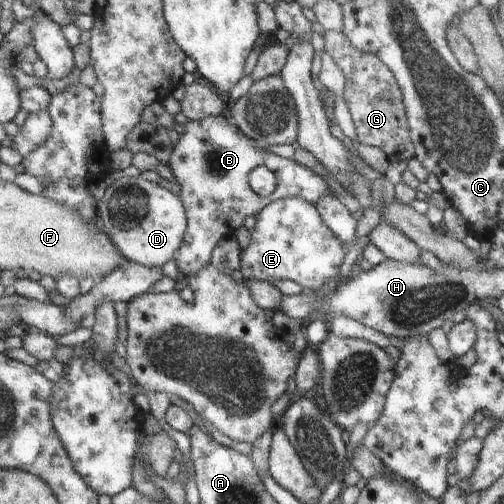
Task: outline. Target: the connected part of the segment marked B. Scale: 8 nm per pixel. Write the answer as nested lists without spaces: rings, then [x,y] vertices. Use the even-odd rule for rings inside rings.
[[[223,114],[207,117],[199,122],[189,121],[185,125],[185,133],[181,135],[178,144],[173,146],[168,166],[174,175],[174,183],[182,186],[180,198],[186,211],[187,228],[182,246],[180,246],[175,257],[178,269],[185,276],[198,272],[200,268],[206,268],[208,262],[211,262],[212,250],[214,250],[214,246],[218,244],[220,238],[234,237],[236,230],[243,225],[244,219],[248,216],[256,216],[266,204],[283,197],[292,196],[301,197],[303,200],[315,204],[322,196],[334,195],[334,192],[327,188],[322,176],[293,162],[291,159],[288,160],[272,154],[268,150],[261,149],[257,146],[256,141],[247,138],[235,125],[230,124]],[[257,166],[266,166],[276,175],[276,190],[268,196],[261,197],[255,194],[250,187],[248,175]]]

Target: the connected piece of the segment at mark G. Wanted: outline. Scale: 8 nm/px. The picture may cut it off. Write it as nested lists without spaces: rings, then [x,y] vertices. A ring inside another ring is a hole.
[[[324,30],[325,52],[336,62],[344,74],[343,101],[350,111],[358,140],[367,146],[380,148],[389,163],[408,163],[415,158],[414,146],[407,124],[402,92],[392,72],[374,56],[356,50],[343,32]]]

